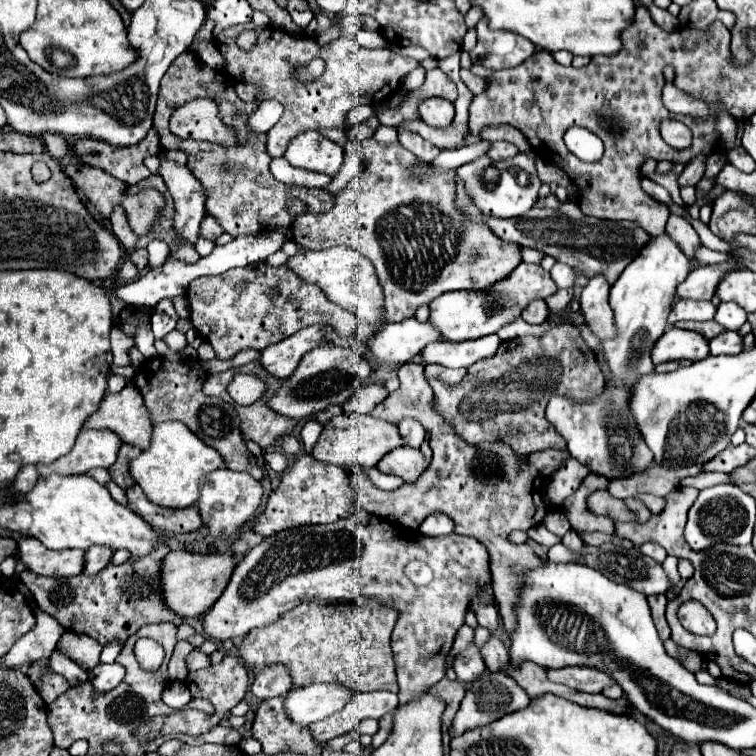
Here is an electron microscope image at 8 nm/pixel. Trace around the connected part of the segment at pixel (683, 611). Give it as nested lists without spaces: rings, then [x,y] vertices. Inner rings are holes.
[[[688,600],[678,608],[678,620],[692,634],[712,636],[716,632],[716,622],[712,614],[696,600]]]

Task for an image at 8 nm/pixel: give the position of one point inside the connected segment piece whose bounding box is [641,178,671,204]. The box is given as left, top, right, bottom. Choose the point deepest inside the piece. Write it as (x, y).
(654, 190)

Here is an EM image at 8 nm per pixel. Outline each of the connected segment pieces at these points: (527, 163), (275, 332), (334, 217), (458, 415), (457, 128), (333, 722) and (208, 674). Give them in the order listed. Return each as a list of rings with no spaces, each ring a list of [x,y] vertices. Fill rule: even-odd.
[[[532,150],[528,152],[520,152],[510,160],[502,160],[502,162],[494,162],[488,156],[478,158],[470,164],[464,164],[458,172],[466,184],[466,190],[470,194],[470,198],[474,200],[474,204],[482,210],[484,216],[494,216],[494,218],[514,218],[514,216],[522,216],[526,214],[538,200],[538,190],[542,186],[538,174],[536,174],[536,158],[532,154]],[[496,168],[498,170],[498,180],[486,180],[486,170]],[[516,170],[526,170],[530,176],[530,182],[526,188],[522,188],[516,182]]]
[[[262,262],[254,264],[254,266],[244,266],[244,268],[234,268],[228,270],[222,276],[202,276],[196,278],[194,282],[190,282],[186,298],[190,302],[190,322],[192,328],[212,344],[216,358],[220,360],[230,360],[234,358],[234,354],[248,350],[248,348],[256,348],[262,350],[268,344],[276,344],[288,336],[292,336],[294,332],[312,326],[312,324],[324,324],[332,330],[336,330],[336,334],[340,338],[350,338],[356,334],[358,328],[358,318],[348,312],[342,310],[340,306],[336,306],[334,302],[330,302],[328,298],[324,298],[322,290],[314,284],[304,284],[296,278],[294,272],[290,272],[286,266],[266,266]]]
[[[368,138],[362,142],[362,148],[366,156],[366,170],[334,196],[334,208],[324,214],[302,214],[294,220],[290,232],[292,240],[304,248],[324,250],[344,245],[370,256],[380,286],[384,288],[386,322],[402,322],[412,318],[422,304],[430,304],[434,298],[446,292],[488,290],[514,272],[514,268],[520,264],[520,246],[494,238],[486,224],[474,224],[460,210],[456,210],[452,170],[442,174],[426,172],[414,176],[410,168],[422,166],[422,162],[398,142],[384,146]]]
[[[550,314],[546,324],[550,328],[542,336],[520,336],[502,342],[494,358],[478,360],[456,386],[430,378],[434,390],[432,406],[454,426],[458,438],[472,446],[482,442],[506,442],[518,460],[546,448],[566,450],[566,440],[546,420],[546,404],[552,392],[572,392],[574,400],[588,402],[602,392],[604,378],[594,352],[580,336],[576,324],[570,324],[556,314]],[[552,376],[556,378],[552,380]]]
[[[460,80],[458,82],[458,98],[454,102],[456,116],[448,128],[432,128],[432,126],[426,126],[426,122],[422,122],[422,120],[408,120],[408,122],[402,122],[398,128],[420,134],[424,140],[432,142],[440,150],[456,148],[462,144],[462,140],[468,134],[468,106],[470,106],[470,102],[472,102],[472,92]]]
[[[364,692],[354,694],[348,704],[332,714],[330,718],[310,724],[312,738],[318,742],[328,742],[336,736],[348,734],[358,728],[360,720],[364,718],[382,718],[388,712],[398,708],[398,696],[394,692]]]
[[[224,656],[216,666],[190,672],[186,684],[192,696],[206,698],[216,708],[216,724],[230,712],[248,690],[248,670],[238,656]]]

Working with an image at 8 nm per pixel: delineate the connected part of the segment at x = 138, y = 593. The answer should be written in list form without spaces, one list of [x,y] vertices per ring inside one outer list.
[[[158,546],[152,554],[142,558],[130,558],[118,566],[106,566],[96,576],[70,576],[70,578],[48,578],[36,576],[30,570],[20,574],[20,580],[32,592],[36,604],[50,616],[54,616],[66,630],[82,632],[98,640],[102,646],[114,638],[126,640],[144,624],[174,622],[176,626],[184,620],[162,604],[160,592],[160,564],[170,548]]]

